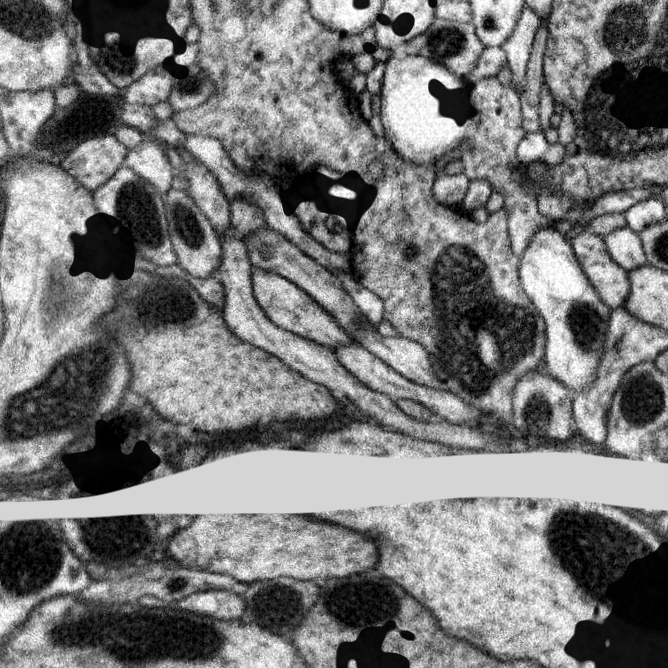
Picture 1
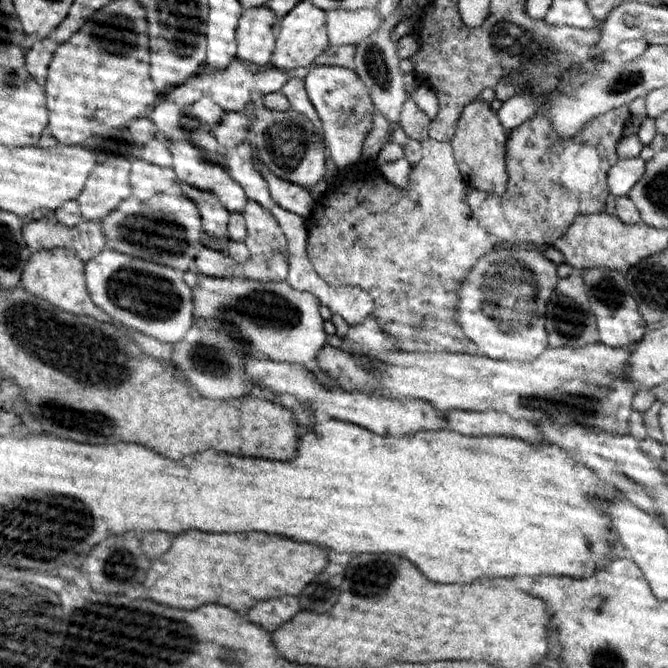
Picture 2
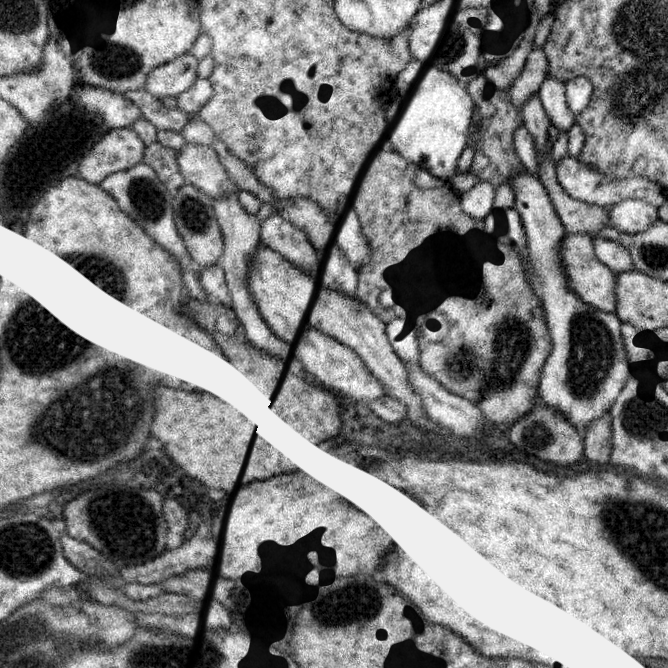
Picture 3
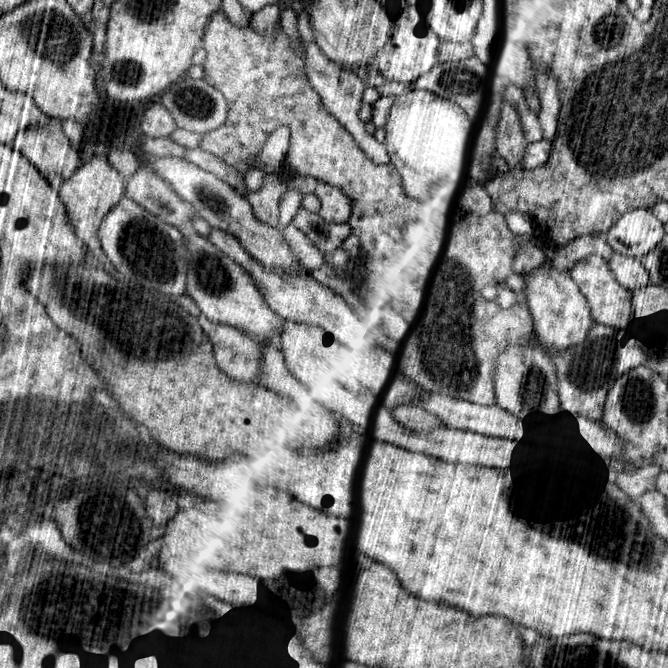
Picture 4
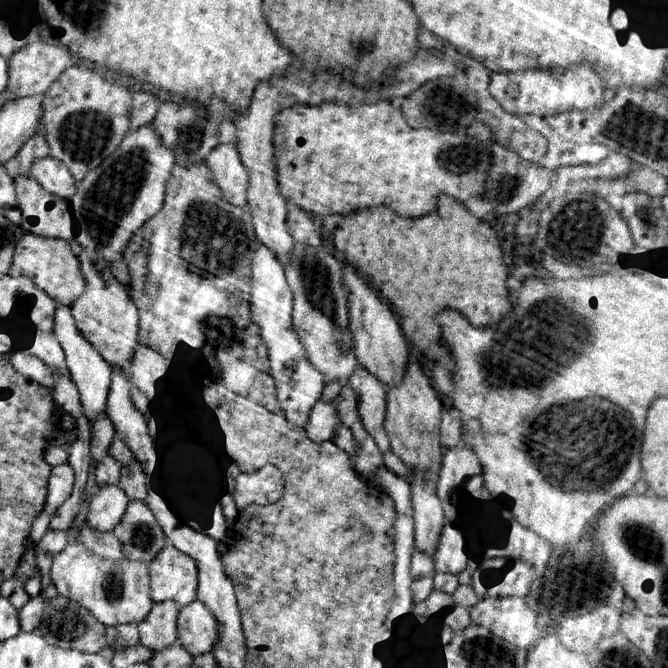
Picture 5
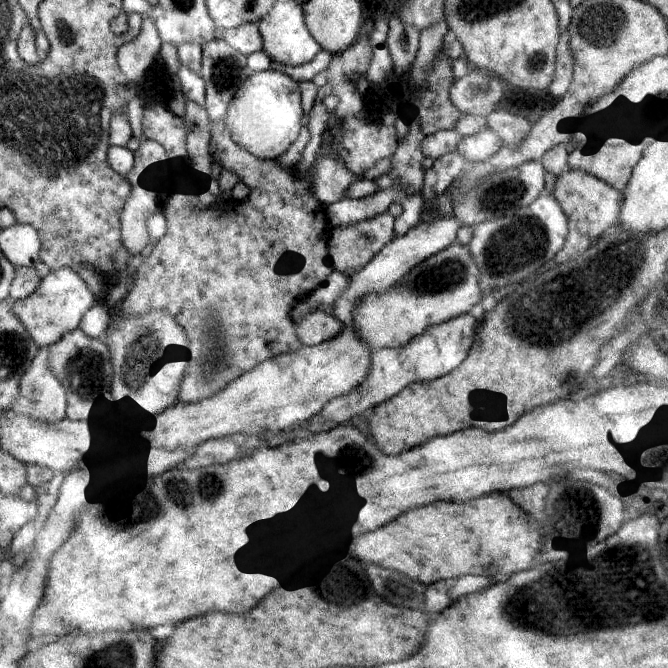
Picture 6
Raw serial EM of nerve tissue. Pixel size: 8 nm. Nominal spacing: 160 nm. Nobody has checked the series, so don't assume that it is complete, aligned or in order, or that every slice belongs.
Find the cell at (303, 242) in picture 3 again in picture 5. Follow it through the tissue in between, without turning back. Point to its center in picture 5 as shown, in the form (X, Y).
(370, 403)

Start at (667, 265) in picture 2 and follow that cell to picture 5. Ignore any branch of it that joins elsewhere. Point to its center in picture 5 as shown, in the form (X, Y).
(51, 263)

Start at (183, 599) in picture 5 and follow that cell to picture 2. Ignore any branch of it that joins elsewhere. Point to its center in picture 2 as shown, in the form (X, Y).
(304, 36)

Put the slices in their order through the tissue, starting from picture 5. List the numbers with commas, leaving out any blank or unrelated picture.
5, 3, 1, 4, 6, 2

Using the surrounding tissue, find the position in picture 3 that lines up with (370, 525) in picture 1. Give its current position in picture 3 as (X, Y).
(345, 513)

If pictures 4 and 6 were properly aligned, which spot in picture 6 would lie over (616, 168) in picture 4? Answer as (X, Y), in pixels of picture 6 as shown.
(46, 178)

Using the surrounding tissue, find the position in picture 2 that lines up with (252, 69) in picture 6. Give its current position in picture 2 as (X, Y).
(356, 58)

